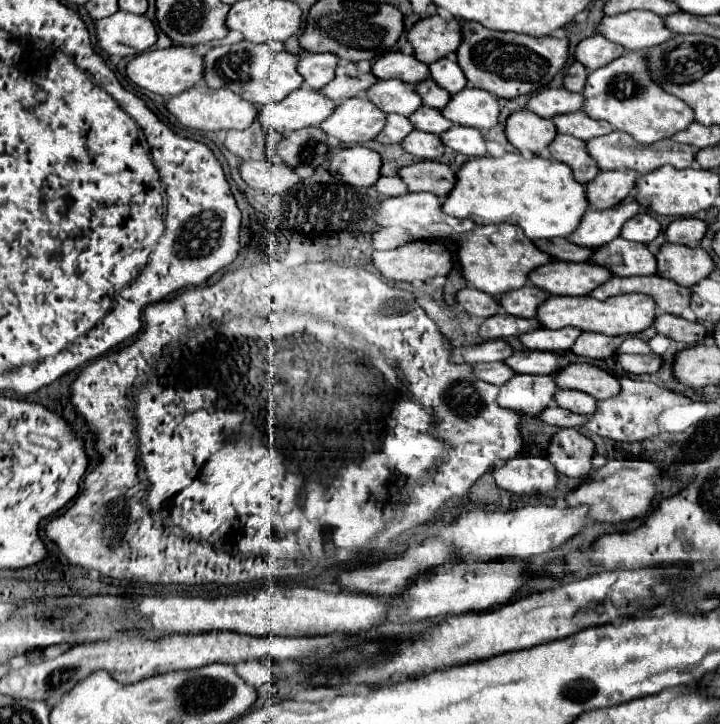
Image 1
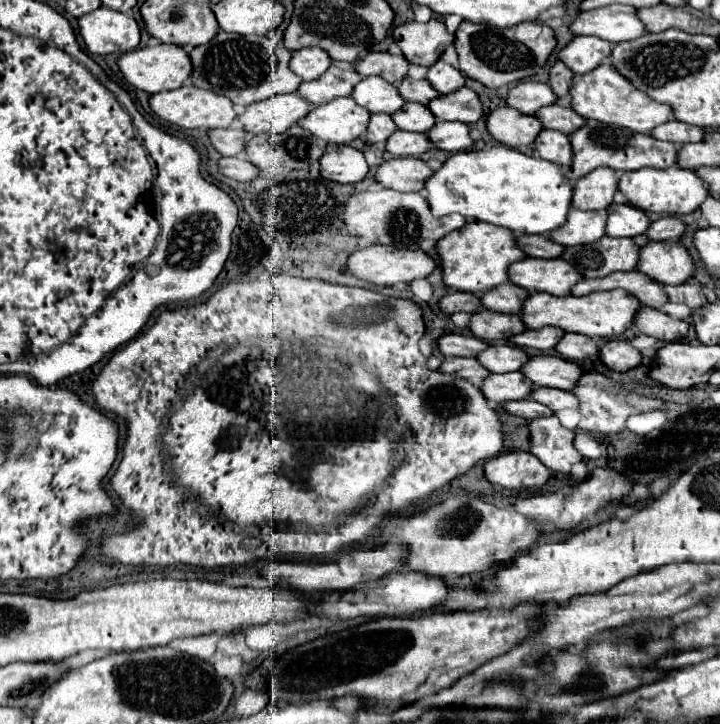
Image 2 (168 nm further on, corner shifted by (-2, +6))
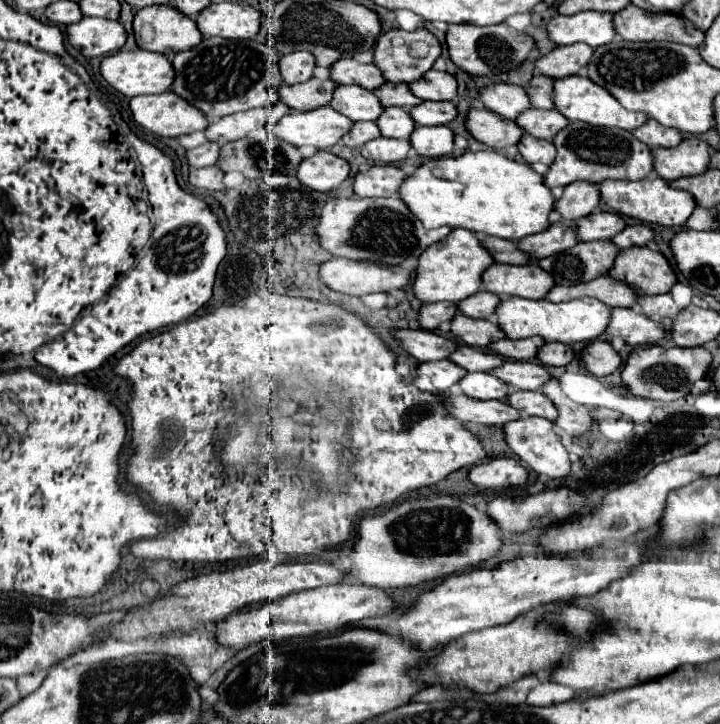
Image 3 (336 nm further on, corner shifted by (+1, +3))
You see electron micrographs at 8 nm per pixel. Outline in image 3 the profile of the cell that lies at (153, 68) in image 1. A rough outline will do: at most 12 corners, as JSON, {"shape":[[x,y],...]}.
{"shape":[[118,51],[100,73],[126,97],[164,93],[174,81],[168,57]]}

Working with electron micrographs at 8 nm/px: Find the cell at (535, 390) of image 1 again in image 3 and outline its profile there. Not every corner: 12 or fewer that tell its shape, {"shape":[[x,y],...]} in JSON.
{"shape":[[466,373],[458,387],[472,399],[504,399],[504,381]]}

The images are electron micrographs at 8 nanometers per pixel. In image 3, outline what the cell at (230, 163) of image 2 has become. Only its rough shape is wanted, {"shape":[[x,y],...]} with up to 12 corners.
{"shape":[[216,165],[192,169],[188,181],[196,189],[222,191]]}

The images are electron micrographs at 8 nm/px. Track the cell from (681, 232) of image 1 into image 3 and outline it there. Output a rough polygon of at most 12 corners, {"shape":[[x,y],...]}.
{"shape":[[648,225],[624,227],[612,243],[620,251],[648,245],[654,231]]}

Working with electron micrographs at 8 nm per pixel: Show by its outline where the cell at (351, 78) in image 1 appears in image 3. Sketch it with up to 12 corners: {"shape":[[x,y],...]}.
{"shape":[[312,77],[282,83],[276,95],[294,111],[328,105],[336,83]]}

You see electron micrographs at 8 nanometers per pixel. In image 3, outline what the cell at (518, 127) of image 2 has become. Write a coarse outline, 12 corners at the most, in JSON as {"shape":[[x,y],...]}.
{"shape":[[484,107],[468,111],[466,129],[492,149],[516,145],[524,131]]}

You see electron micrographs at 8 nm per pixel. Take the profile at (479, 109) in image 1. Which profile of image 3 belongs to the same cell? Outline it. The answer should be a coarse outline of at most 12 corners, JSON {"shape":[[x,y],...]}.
{"shape":[[422,101],[410,109],[416,125],[446,125],[452,101]]}

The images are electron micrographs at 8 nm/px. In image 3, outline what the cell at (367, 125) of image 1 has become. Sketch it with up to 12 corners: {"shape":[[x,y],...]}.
{"shape":[[328,105],[266,129],[294,147],[330,149],[352,121]]}

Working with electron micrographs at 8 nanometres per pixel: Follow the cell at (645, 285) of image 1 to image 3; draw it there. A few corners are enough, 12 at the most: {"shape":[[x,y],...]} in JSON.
{"shape":[[608,275],[552,287],[548,301],[596,297],[608,307],[632,307],[636,293]]}

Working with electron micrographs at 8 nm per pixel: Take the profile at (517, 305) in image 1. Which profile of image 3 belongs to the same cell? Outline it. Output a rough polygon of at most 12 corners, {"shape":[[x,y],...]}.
{"shape":[[488,291],[458,303],[458,313],[490,319],[500,299]]}

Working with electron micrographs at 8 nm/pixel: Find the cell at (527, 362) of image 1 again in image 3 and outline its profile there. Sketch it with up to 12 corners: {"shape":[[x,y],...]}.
{"shape":[[458,345],[448,357],[466,371],[500,367],[498,355],[482,349]]}

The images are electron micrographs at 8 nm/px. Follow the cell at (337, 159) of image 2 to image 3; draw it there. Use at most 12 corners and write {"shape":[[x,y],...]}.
{"shape":[[326,151],[304,159],[296,179],[312,191],[332,191],[350,165]]}

